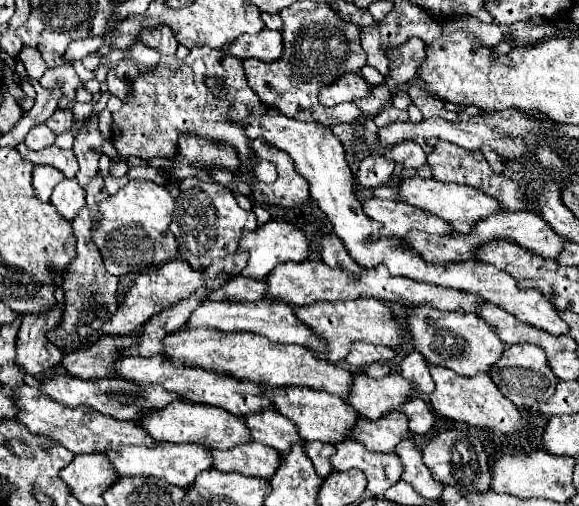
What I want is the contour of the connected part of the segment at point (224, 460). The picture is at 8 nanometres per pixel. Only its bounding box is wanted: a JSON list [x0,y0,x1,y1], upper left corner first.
[210,441,280,479]

